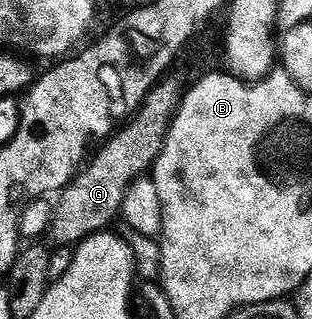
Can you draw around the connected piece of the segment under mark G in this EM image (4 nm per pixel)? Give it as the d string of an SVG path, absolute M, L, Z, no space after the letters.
M165 76L150 91L149 95L143 100L136 114L124 123L114 133L108 142L104 143L88 159L87 165L78 173L77 177L60 191L53 208L53 225L51 227L51 238L54 238L61 246L76 247L85 241L92 234L100 234L108 231L113 221L118 221L121 209L124 204L124 197L128 190L138 178L146 177L152 171L154 164L159 160L163 152L163 144L167 140L167 132L175 120L177 110L181 106L181 99L184 98L187 89L186 83L181 83L177 78Z

